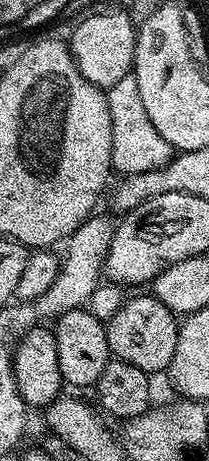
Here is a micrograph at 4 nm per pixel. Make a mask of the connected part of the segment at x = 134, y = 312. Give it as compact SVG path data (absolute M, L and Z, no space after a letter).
M146 294L146 296L131 297L130 295L124 301L121 309L105 324L105 333L107 334L109 351L116 359L127 362L131 366L139 366L139 370L144 372L156 374L156 372L164 373L169 367L171 358L175 354L178 327L178 317L163 302L157 300L156 296Z

